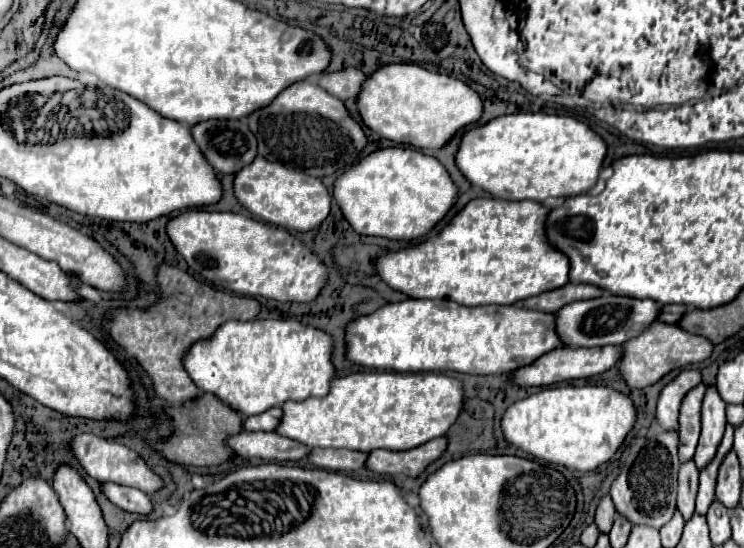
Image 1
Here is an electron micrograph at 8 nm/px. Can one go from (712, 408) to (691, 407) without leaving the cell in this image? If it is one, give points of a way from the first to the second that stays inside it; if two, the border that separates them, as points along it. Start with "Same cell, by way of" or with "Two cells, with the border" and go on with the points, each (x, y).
Two cells, with the border (693, 459), (701, 432), (701, 407), (703, 397), (706, 395), (706, 387)

